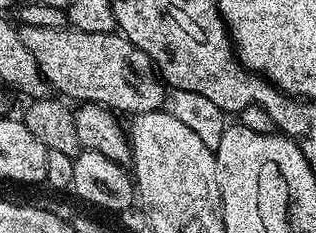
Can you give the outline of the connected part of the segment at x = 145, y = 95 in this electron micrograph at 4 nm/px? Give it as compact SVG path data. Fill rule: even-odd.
M27 26L20 29L19 35L23 46L35 58L50 89L70 101L77 100L76 102L81 104L100 104L102 108L108 108L117 114L129 112L130 117L156 112L166 103L167 88L161 77L158 76L157 68L151 62L151 58L147 58L147 54L143 54L143 50L139 50L139 46L135 46L126 36L120 35L116 31L83 33L70 26L59 30Z

